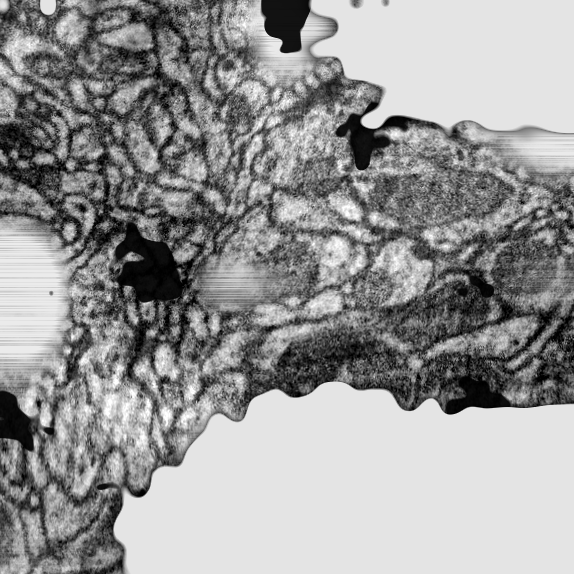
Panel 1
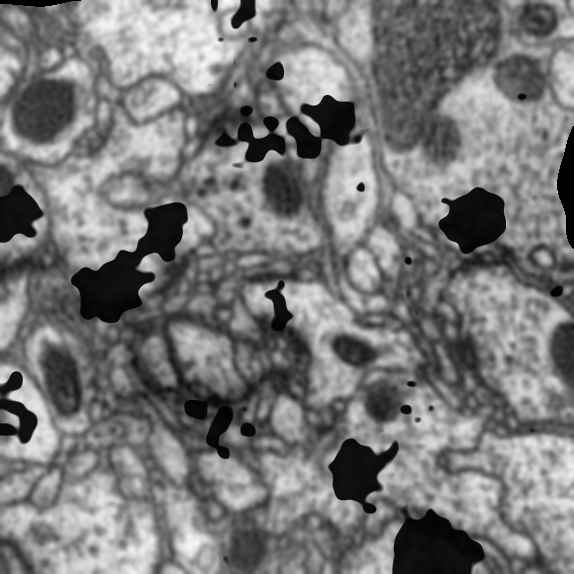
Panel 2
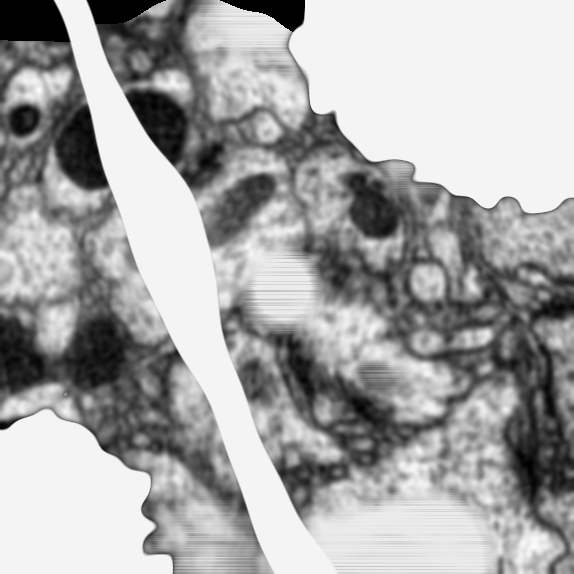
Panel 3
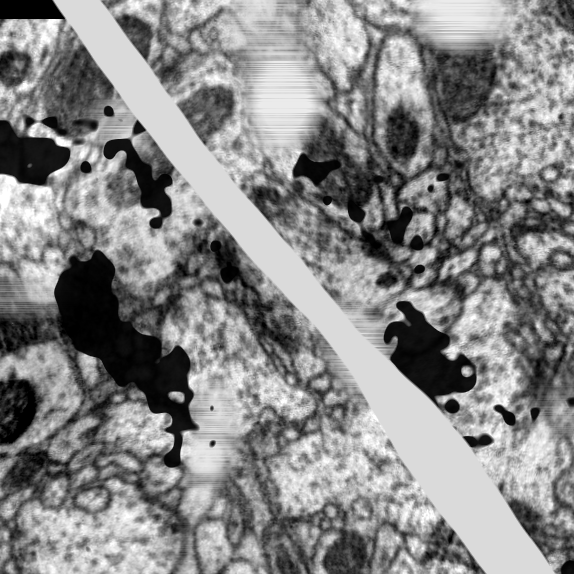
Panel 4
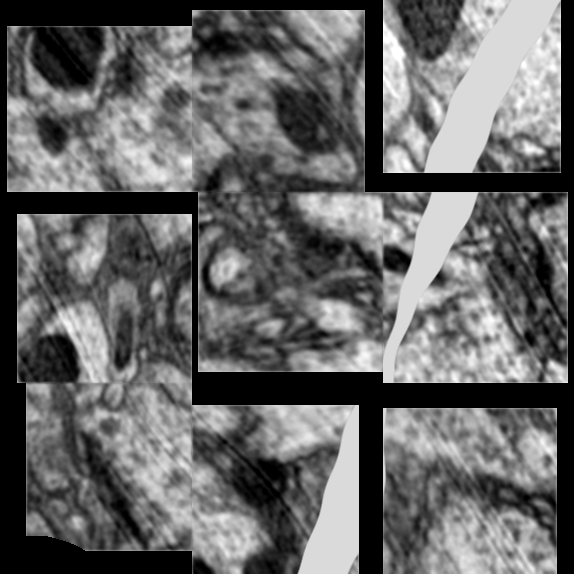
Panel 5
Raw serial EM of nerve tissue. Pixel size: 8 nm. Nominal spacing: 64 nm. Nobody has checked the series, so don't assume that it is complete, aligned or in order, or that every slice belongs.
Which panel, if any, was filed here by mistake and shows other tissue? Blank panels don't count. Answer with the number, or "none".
1

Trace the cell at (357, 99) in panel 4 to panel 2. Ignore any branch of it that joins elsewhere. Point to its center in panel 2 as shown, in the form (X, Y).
(311, 168)

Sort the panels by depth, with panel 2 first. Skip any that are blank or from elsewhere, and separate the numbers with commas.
2, 5, 3, 4

